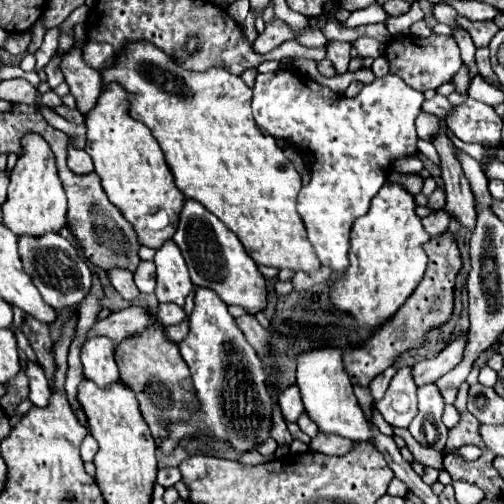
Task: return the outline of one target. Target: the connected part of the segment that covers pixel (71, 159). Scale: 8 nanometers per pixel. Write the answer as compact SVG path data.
M69 140L67 150L67 166L75 174L88 174L94 171L93 161L81 148L73 146L73 140Z

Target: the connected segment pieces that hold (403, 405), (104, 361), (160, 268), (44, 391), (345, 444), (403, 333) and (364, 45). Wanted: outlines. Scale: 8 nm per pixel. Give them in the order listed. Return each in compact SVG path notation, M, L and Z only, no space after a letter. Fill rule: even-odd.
M401 366L391 378L391 384L385 396L375 404L377 410L391 426L407 428L417 414L417 394L415 382L411 376L411 366Z
M105 336L89 338L81 348L83 374L99 386L107 386L119 380L119 370L115 364L115 342Z
M167 240L155 254L157 266L157 288L159 302L175 302L183 306L185 296L193 290L187 264L173 240Z
M27 360L25 364L25 374L29 378L29 400L35 404L35 406L47 406L47 400L49 400L49 382L47 382L47 376L43 372L43 368L33 362L33 360Z
M319 432L317 438L311 440L309 448L315 450L315 452L323 452L323 454L337 454L337 456L343 456L347 454L355 444L347 438L339 438L339 436L333 436L333 434L323 434Z
M447 232L447 234L441 234L437 238L431 238L425 244L425 252L429 256L427 272L425 272L423 280L419 282L419 286L415 288L415 292L407 298L403 308L399 308L395 318L387 326L383 326L379 330L379 336L373 336L365 344L355 346L355 348L351 348L349 352L343 354L345 372L349 372L353 384L367 386L369 380L373 380L377 374L381 374L385 368L389 368L401 352L419 346L423 342L423 336L431 328L441 326L441 324L445 324L449 320L451 310L453 310L455 274L461 270L459 248L457 248L451 232Z
M358 38L354 42L354 45L362 57L372 57L376 59L385 53L385 45L373 38Z

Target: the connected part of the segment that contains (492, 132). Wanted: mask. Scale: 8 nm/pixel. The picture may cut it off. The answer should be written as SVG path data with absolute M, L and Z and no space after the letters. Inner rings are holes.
M465 100L445 122L463 142L501 146L501 116L483 102Z

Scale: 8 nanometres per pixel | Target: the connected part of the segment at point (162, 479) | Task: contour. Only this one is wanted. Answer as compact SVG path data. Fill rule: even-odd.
M163 468L159 470L157 474L157 482L163 486L163 488L171 488L175 482L179 482L179 470L177 468Z

